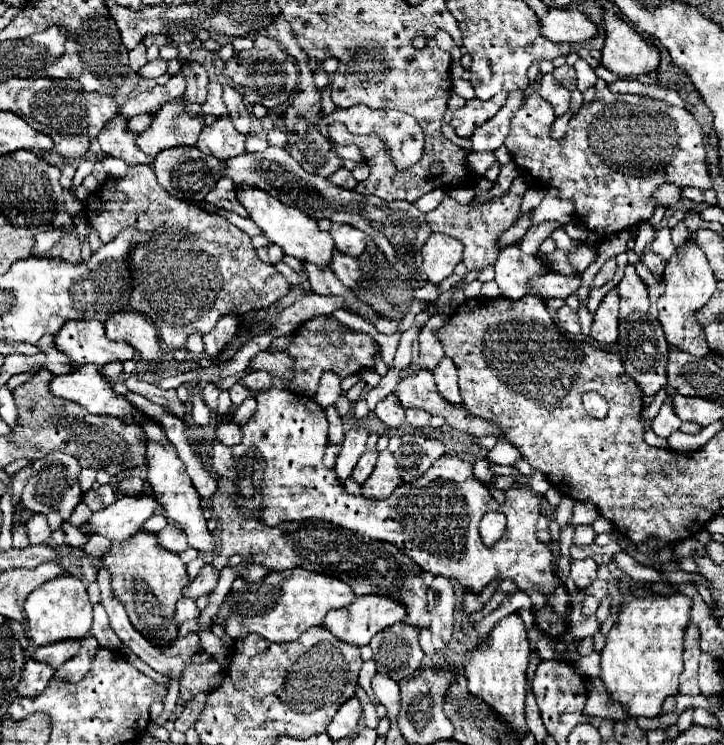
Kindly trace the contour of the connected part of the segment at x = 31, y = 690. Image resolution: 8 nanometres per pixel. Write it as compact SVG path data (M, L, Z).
M29 659L21 671L21 679L17 683L17 693L21 697L35 697L39 695L47 685L53 675L53 667L47 663L37 663L35 659Z

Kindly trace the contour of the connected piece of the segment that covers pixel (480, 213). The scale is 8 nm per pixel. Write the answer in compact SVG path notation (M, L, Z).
M519 195L495 197L491 203L485 203L485 205L479 205L479 207L459 205L457 201L445 197L435 211L427 213L427 223L429 223L431 231L439 231L439 233L445 233L449 237L455 237L457 241L461 241L465 245L463 263L465 263L465 267L469 271L485 269L487 265L495 263L495 259L497 259L495 241L503 231L507 231L511 227L511 223L517 217L519 205L521 205L521 197Z

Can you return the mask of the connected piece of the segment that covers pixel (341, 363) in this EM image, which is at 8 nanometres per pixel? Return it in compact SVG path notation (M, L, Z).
M319 315L299 327L293 343L285 351L291 353L291 357L295 359L295 365L293 365L295 377L289 383L289 389L315 393L319 375L323 371L335 371L341 377L347 377L365 367L373 367L373 355L377 353L377 341L373 341L365 333L357 333L357 331L343 327L331 315Z

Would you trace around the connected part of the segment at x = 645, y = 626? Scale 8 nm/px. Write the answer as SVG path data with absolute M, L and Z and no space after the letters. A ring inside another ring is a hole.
M627 581L619 583L619 595L619 615L601 651L601 679L611 697L619 701L631 717L657 717L663 701L679 689L685 629L691 623L693 599L687 595L639 597Z

